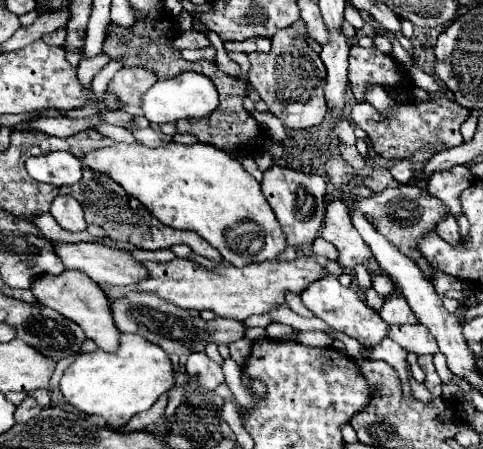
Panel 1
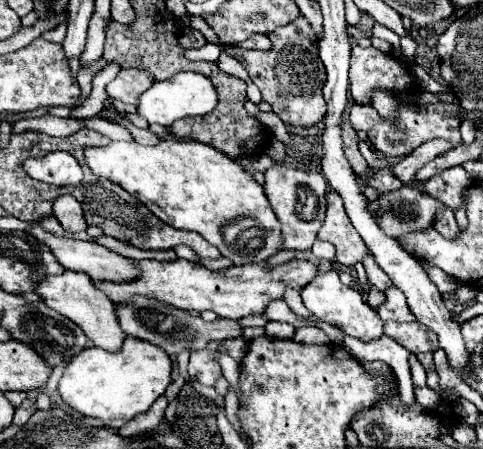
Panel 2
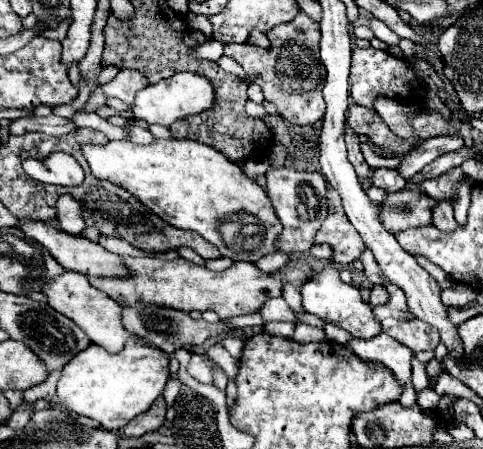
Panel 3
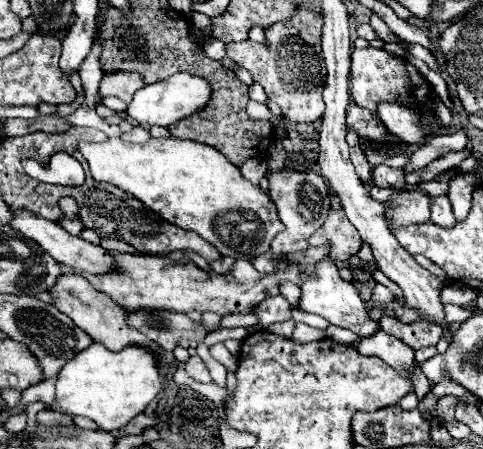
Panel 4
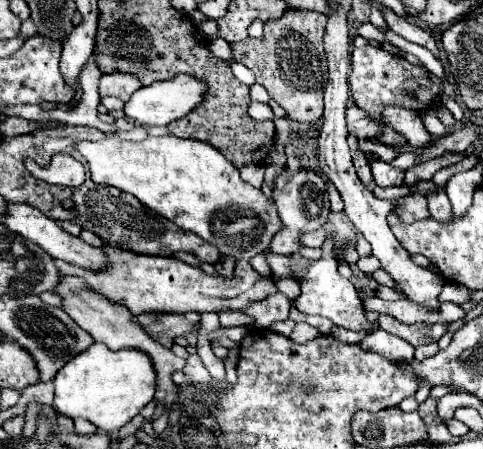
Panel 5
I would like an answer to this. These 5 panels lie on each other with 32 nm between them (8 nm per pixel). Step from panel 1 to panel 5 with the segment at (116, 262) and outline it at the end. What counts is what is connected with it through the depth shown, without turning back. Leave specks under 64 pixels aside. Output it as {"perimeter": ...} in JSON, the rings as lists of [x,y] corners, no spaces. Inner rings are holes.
{"perimeter":[[[8,204],[8,214],[6,214],[6,220],[4,224],[20,234],[24,240],[30,240],[34,244],[38,244],[44,252],[48,252],[52,258],[56,260],[64,260],[68,264],[74,264],[78,268],[84,268],[84,270],[92,270],[92,272],[98,272],[98,270],[104,270],[108,266],[108,258],[104,256],[104,250],[102,248],[96,248],[96,246],[90,246],[86,242],[82,242],[78,236],[70,236],[68,232],[64,232],[60,228],[58,222],[50,220],[50,218],[44,218],[42,212],[38,212],[36,208],[28,206],[28,204]]]}

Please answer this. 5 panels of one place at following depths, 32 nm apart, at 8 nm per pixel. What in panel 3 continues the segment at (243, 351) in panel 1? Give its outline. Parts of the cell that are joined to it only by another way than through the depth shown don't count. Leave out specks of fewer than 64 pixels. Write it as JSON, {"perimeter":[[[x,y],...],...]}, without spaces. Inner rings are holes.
{"perimeter":[[[224,338],[224,340],[221,341],[221,344],[234,358],[236,358],[236,360],[240,360],[240,358],[242,358],[242,350],[244,350],[244,338]]]}

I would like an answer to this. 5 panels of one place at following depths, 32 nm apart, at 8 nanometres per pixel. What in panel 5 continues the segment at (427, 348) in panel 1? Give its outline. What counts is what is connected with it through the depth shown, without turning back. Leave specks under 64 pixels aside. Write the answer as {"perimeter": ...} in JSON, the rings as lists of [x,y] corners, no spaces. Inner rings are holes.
{"perimeter":[[[380,314],[378,324],[382,330],[400,336],[402,340],[410,342],[414,348],[422,346],[422,344],[430,344],[430,342],[438,342],[442,334],[448,332],[446,324],[402,324],[396,318],[388,316],[388,314]]]}

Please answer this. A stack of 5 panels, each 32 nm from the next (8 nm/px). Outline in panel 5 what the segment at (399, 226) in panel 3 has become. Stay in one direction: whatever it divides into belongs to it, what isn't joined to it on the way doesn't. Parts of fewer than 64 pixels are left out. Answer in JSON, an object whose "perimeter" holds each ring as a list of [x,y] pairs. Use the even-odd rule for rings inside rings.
{"perimeter":[[[418,190],[410,192],[408,196],[398,198],[398,204],[396,204],[396,208],[392,212],[404,224],[410,224],[410,222],[416,222],[416,220],[424,220],[424,218],[430,216],[430,212],[428,212],[428,200]]]}

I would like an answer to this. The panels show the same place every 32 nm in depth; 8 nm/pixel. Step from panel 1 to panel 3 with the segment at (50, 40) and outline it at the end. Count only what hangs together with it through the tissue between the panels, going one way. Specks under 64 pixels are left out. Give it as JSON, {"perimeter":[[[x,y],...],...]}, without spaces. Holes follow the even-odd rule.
{"perimeter":[[[64,21],[56,29],[45,30],[44,33],[42,33],[42,36],[44,36],[47,39],[53,39],[62,42],[66,37],[68,28],[69,22]]]}

